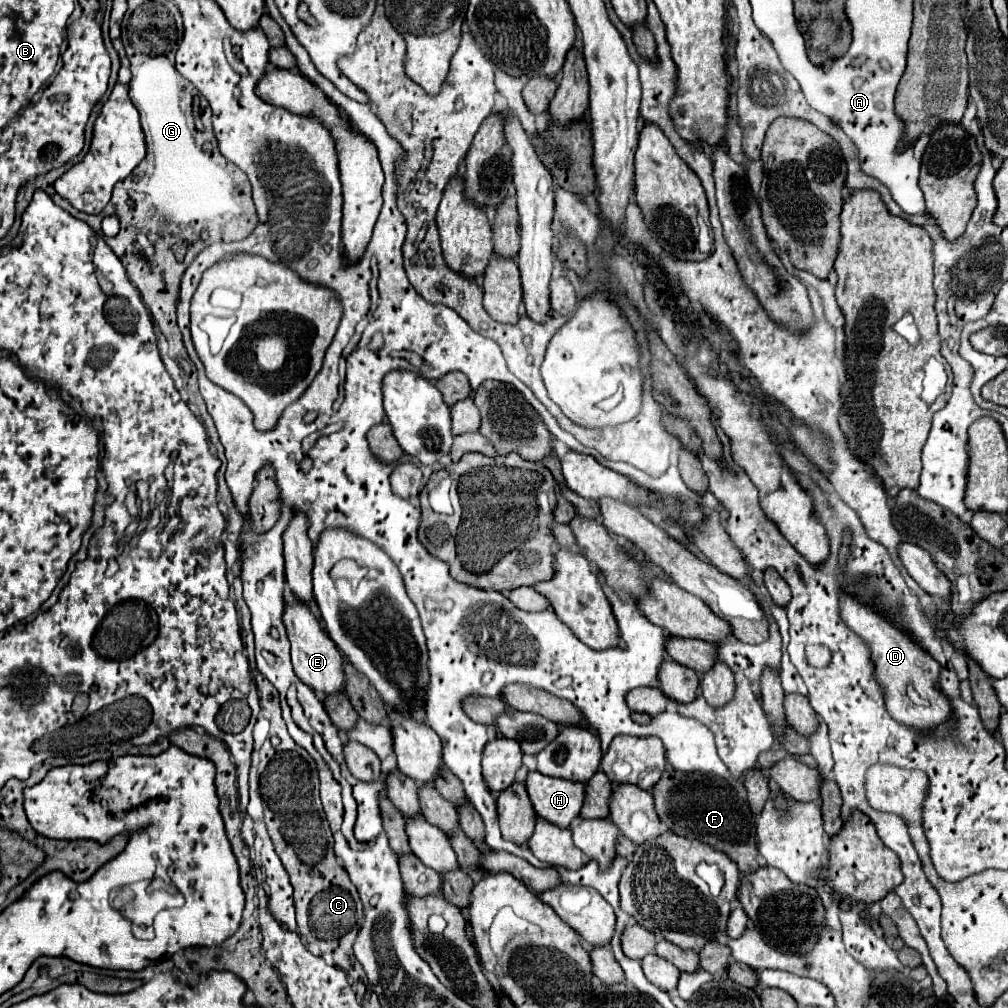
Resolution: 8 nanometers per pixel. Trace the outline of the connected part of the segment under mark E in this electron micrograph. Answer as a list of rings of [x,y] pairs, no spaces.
[[[295,602],[295,604],[287,604],[285,606],[285,614],[283,614],[283,622],[287,628],[287,636],[291,642],[291,660],[293,660],[293,670],[299,676],[301,682],[305,682],[309,688],[313,688],[315,692],[319,692],[321,696],[333,696],[333,694],[341,694],[345,692],[345,658],[341,656],[341,652],[337,650],[337,646],[333,644],[333,640],[323,632],[323,628],[319,626],[315,614],[309,610],[309,606]]]

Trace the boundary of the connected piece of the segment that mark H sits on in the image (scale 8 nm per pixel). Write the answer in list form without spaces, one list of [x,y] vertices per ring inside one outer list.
[[[529,772],[525,784],[537,816],[559,828],[569,828],[571,820],[579,816],[585,800],[585,784],[547,778],[541,772]]]

